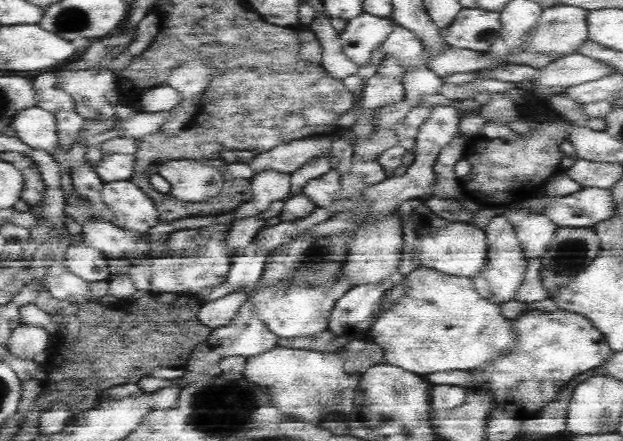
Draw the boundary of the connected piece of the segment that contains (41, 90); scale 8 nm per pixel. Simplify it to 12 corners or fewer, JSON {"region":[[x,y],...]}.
{"region":[[55,73],[33,81],[37,107],[49,113],[75,111]]}

